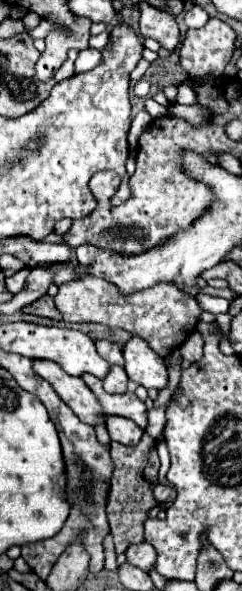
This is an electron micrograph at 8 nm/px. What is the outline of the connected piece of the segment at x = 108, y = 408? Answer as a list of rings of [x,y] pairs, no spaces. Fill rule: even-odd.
[[[81,374],[83,382],[89,386],[89,390],[97,396],[103,414],[113,414],[113,416],[123,416],[133,420],[137,426],[145,428],[147,426],[147,414],[145,414],[145,404],[133,394],[133,392],[125,392],[125,394],[109,394],[103,390],[101,380],[93,374]]]

